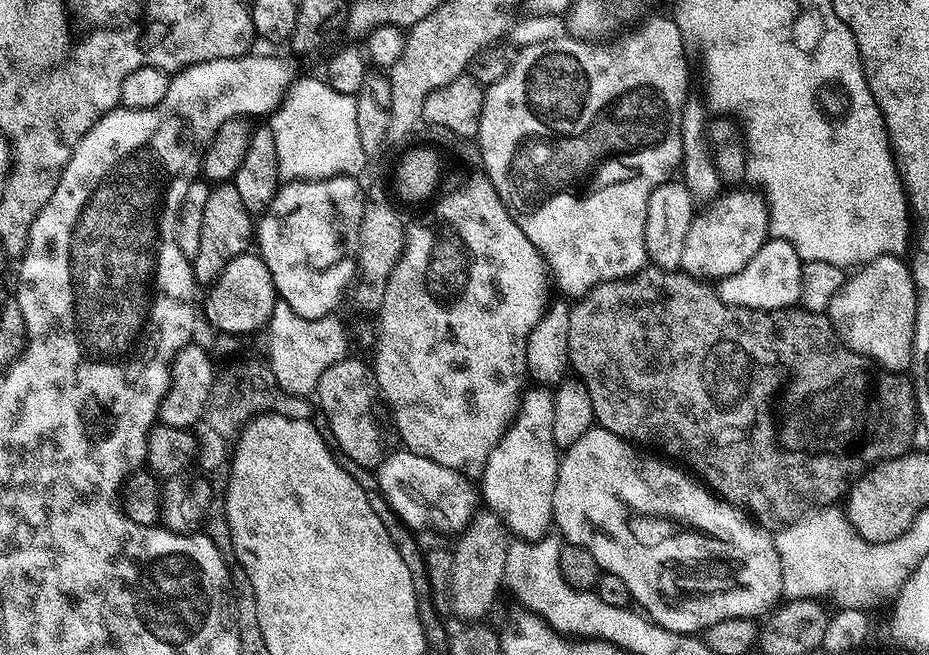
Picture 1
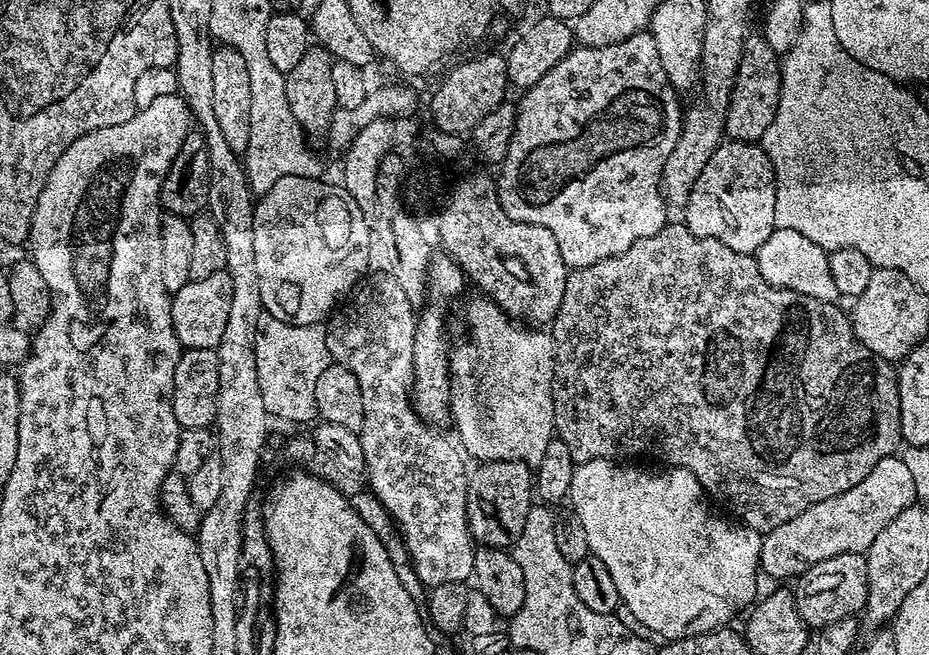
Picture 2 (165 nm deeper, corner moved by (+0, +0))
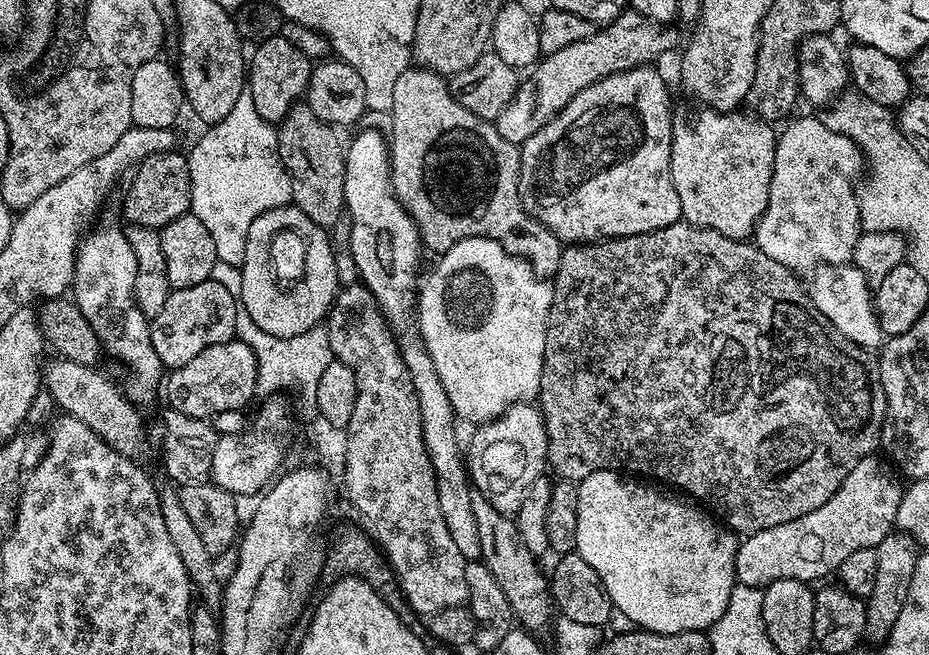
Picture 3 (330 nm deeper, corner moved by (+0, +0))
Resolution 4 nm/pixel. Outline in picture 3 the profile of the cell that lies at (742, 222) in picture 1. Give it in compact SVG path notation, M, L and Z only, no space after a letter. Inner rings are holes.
M700 110L693 124L677 123L673 127L672 177L674 190L678 190L680 215L687 223L699 228L709 228L731 240L747 241L755 233L756 223L762 218L770 202L770 182L778 139L777 129L772 128L775 127L771 123L744 110Z

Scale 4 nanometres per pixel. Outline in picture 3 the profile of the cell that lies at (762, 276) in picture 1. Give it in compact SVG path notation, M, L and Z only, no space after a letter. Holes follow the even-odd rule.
M820 264L810 275L812 276L806 290L815 308L826 315L831 324L837 326L856 345L869 350L879 349L883 345L884 335L878 322L875 303L872 301L871 287L862 272L852 264L842 267Z

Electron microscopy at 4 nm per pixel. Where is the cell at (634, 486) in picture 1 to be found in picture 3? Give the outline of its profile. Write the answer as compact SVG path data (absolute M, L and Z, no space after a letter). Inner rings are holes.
M619 471L595 472L590 474L590 478L579 481L578 538L575 551L586 558L586 562L590 562L594 570L598 570L598 578L602 578L610 594L613 609L619 615L621 612L632 623L629 625L658 634L704 632L711 629L712 624L722 618L722 614L726 614L732 588L738 582L737 533L721 526L695 503L679 495L667 496L666 493L659 492L664 490L651 486L656 487L651 483L629 478Z

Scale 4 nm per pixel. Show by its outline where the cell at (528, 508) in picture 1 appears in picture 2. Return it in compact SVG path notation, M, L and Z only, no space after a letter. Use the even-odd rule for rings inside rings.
M491 298L480 299L484 300L472 300L468 304L469 340L457 348L455 345L448 360L452 382L450 416L453 421L456 419L456 432L460 435L458 444L476 462L520 460L534 466L542 462L542 454L546 454L546 446L554 438L552 338L547 331L529 330L523 323L511 319Z

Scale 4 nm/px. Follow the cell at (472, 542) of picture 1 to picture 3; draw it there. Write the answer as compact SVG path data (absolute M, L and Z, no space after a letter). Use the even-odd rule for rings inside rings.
M525 402L508 408L495 420L481 424L475 429L472 441L466 444L466 467L475 491L481 492L486 498L490 498L490 506L498 510L503 516L515 517L516 511L522 506L522 498L526 498L526 490L534 478L542 475L546 468L548 458L548 439L546 438L546 426L544 425L544 413L535 403Z

